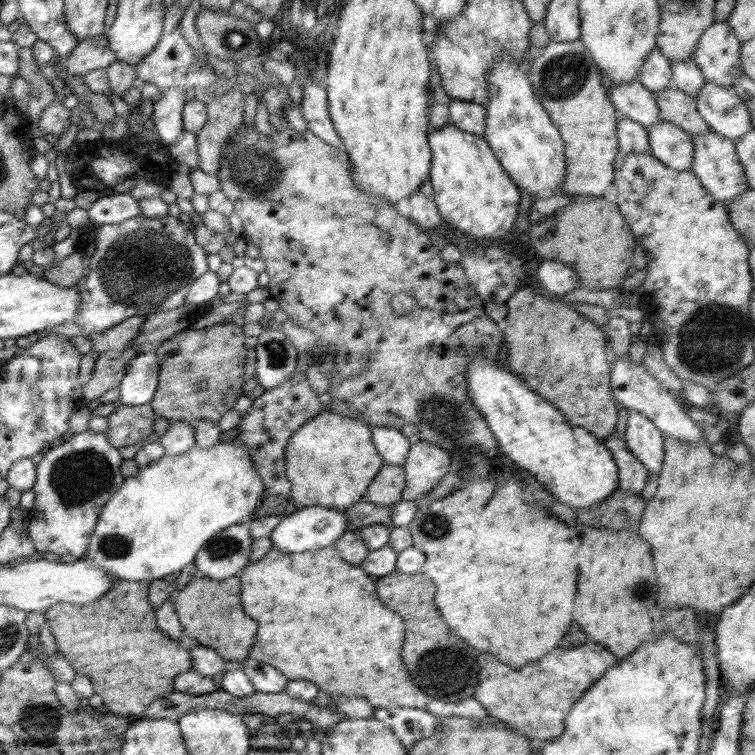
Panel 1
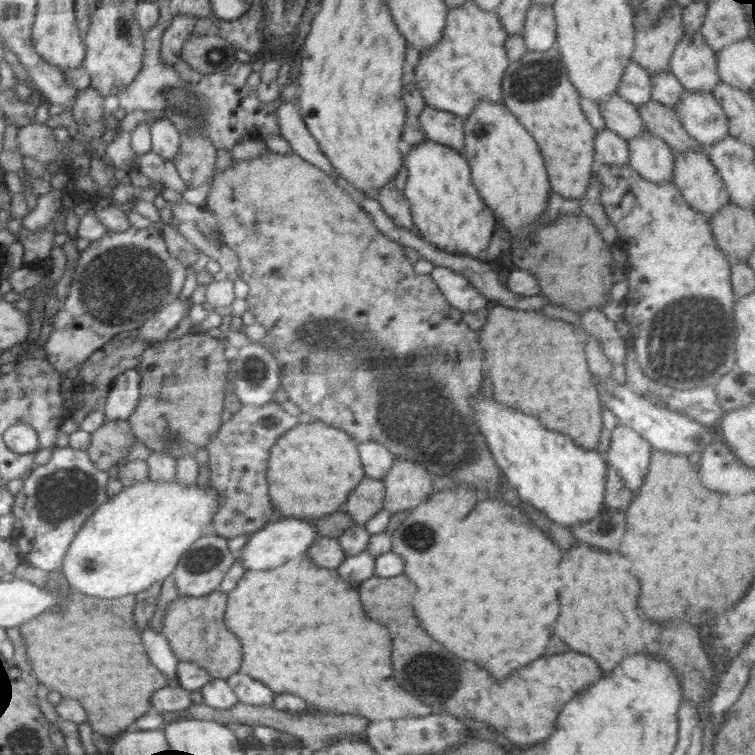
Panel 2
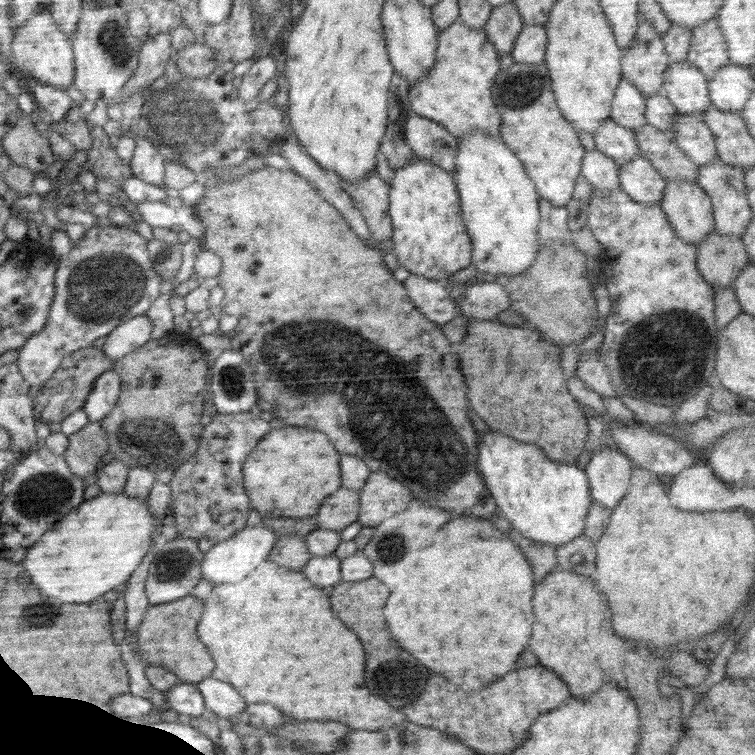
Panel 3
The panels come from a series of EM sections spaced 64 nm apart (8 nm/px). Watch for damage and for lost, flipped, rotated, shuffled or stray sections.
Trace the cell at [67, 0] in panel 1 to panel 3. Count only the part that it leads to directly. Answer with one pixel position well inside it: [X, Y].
[40, 49]

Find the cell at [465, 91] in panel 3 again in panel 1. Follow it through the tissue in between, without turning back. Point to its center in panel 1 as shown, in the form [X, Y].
[492, 25]

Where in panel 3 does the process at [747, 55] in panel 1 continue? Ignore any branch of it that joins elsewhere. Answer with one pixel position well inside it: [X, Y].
[730, 89]

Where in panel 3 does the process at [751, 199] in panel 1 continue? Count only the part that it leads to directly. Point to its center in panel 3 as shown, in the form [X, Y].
[721, 259]

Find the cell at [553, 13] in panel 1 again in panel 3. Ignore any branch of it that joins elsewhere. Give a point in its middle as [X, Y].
[531, 45]

